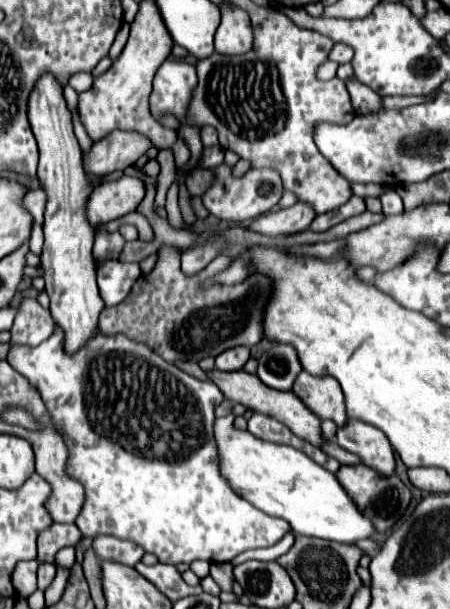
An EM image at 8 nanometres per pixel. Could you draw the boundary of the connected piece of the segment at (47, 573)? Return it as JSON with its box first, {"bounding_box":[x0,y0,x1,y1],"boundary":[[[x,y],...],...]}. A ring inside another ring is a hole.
{"bounding_box":[38,563,56,591],"boundary":[[[42,563],[38,569],[38,589],[46,591],[46,587],[54,581],[54,577],[56,577],[56,567],[50,563]]]}

